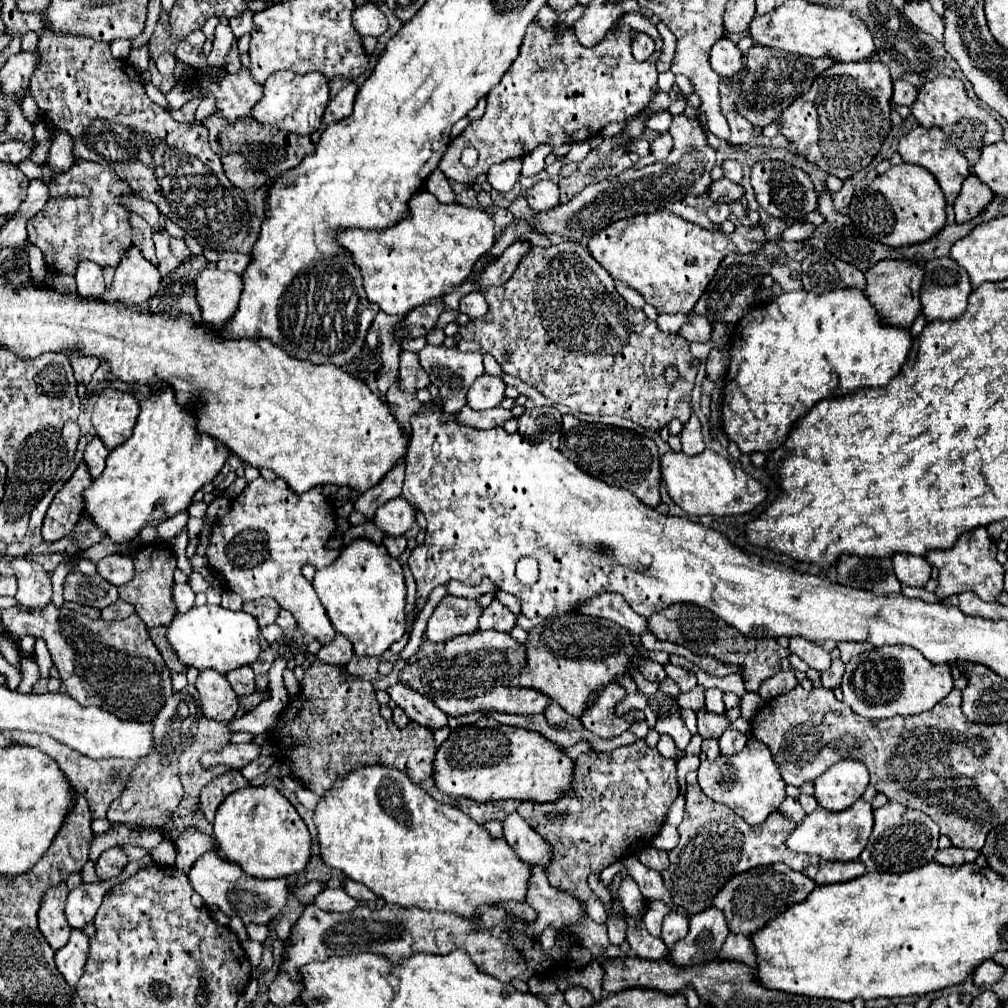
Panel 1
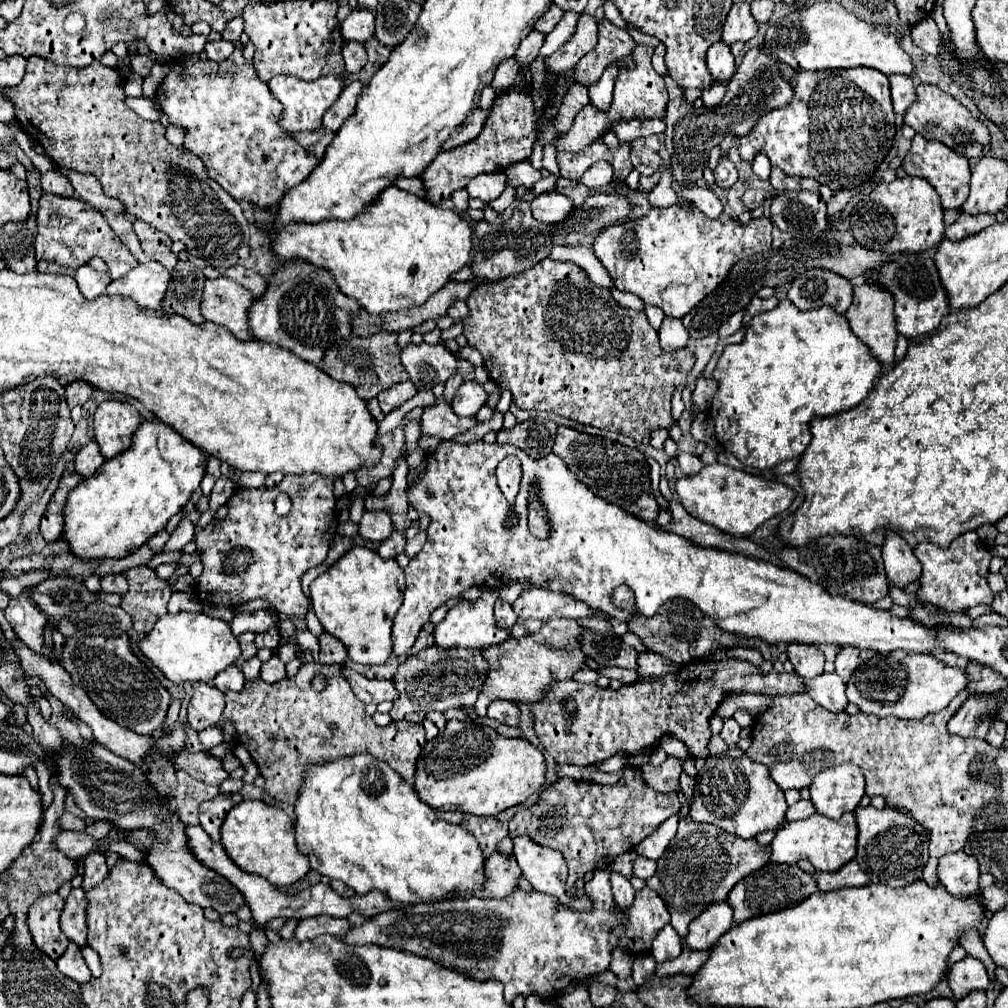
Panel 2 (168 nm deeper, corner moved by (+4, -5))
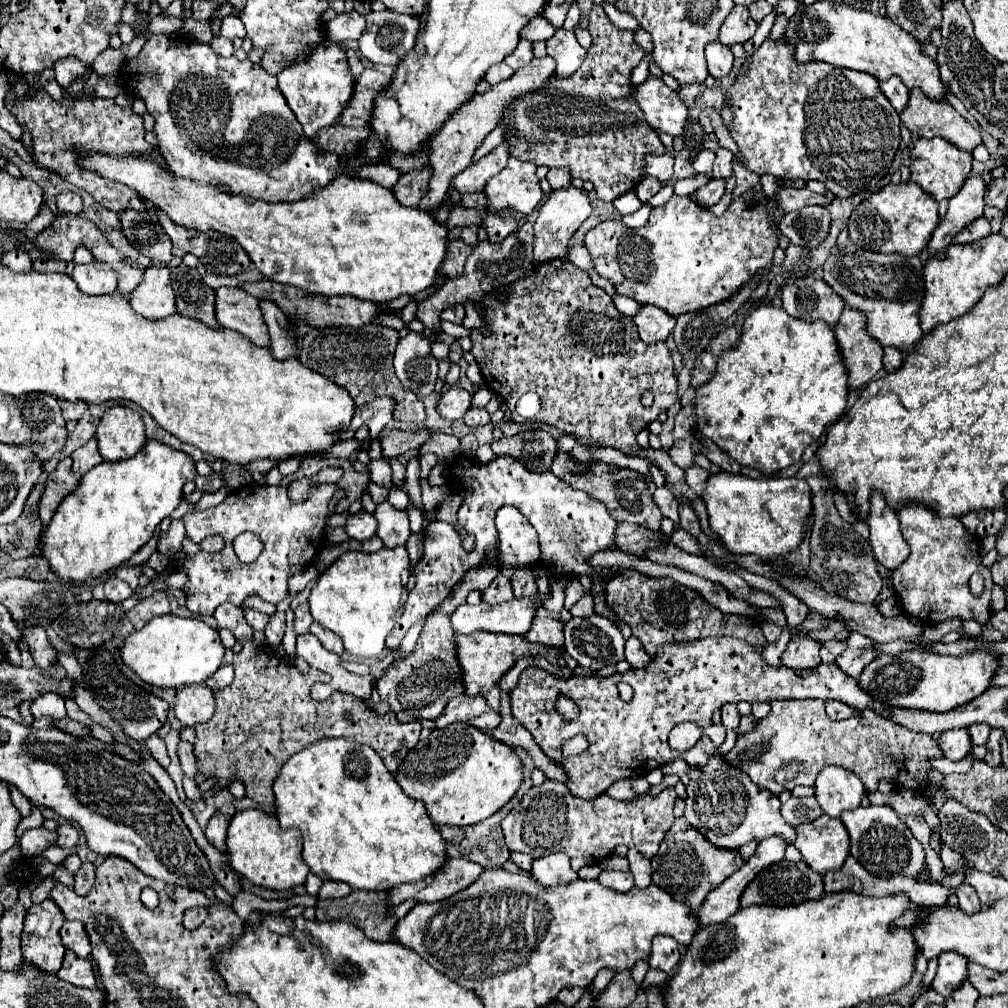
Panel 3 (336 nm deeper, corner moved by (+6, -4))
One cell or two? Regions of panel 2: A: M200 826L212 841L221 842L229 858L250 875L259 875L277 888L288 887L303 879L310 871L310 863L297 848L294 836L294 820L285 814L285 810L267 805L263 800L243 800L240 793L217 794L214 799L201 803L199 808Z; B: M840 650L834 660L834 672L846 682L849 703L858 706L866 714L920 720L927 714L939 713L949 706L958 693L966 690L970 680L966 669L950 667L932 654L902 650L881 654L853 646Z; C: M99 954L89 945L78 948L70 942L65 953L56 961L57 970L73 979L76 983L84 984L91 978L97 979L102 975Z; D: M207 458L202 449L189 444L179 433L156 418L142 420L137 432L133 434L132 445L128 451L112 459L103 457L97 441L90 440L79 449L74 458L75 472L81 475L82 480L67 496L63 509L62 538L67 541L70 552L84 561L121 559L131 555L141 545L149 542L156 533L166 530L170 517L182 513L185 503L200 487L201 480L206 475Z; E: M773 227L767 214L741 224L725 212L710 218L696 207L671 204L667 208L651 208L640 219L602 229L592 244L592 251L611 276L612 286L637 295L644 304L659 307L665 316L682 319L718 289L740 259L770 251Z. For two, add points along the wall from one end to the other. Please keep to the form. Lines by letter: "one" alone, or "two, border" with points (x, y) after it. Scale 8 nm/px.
A: two, border (242, 800), (224, 817), (220, 826), (220, 841)
B: two, border (878, 654), (865, 661), (848, 678), (847, 682)
C: two, border (80, 948), (82, 959), (92, 977)
D: two, border (105, 458), (94, 472), (88, 477), (82, 478)
E: one

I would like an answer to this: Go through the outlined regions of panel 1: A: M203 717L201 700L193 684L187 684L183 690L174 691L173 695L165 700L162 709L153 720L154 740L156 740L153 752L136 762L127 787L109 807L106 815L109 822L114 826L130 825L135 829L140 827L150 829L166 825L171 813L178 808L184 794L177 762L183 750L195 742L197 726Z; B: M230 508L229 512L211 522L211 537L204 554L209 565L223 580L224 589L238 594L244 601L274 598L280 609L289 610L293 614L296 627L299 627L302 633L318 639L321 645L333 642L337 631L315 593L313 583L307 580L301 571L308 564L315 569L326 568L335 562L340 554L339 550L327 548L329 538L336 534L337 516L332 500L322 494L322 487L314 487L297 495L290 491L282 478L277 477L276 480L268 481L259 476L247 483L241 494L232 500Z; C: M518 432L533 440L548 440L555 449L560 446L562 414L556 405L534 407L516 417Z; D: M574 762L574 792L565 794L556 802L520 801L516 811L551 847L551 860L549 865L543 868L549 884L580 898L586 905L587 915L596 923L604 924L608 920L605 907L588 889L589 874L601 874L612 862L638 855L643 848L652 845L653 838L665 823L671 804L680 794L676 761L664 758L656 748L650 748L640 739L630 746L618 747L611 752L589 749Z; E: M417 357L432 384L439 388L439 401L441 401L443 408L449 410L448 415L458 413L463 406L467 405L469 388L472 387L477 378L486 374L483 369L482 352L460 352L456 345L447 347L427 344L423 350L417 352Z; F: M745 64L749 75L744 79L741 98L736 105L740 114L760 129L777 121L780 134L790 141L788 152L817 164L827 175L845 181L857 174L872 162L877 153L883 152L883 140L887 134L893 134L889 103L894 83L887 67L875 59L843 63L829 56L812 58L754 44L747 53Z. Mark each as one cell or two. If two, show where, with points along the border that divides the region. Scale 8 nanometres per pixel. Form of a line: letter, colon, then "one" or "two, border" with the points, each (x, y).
A: one
B: one
C: one
D: one
E: one
F: two, border (839, 62), (827, 67), (812, 82), (810, 88), (798, 96), (776, 120)

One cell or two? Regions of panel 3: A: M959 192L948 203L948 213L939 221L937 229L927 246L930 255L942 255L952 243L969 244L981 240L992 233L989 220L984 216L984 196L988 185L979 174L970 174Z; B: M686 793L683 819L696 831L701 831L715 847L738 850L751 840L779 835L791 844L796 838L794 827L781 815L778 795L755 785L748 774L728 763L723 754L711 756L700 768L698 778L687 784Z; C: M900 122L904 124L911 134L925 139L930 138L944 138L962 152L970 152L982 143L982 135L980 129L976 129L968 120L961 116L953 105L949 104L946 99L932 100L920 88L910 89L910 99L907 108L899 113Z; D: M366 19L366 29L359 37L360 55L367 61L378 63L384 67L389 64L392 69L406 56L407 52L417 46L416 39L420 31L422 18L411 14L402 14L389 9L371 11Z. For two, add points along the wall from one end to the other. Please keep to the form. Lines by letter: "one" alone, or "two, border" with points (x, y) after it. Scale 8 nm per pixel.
A: two, border (983, 215), (973, 219), (964, 227), (953, 238), (954, 242)
B: one
C: one
D: one

